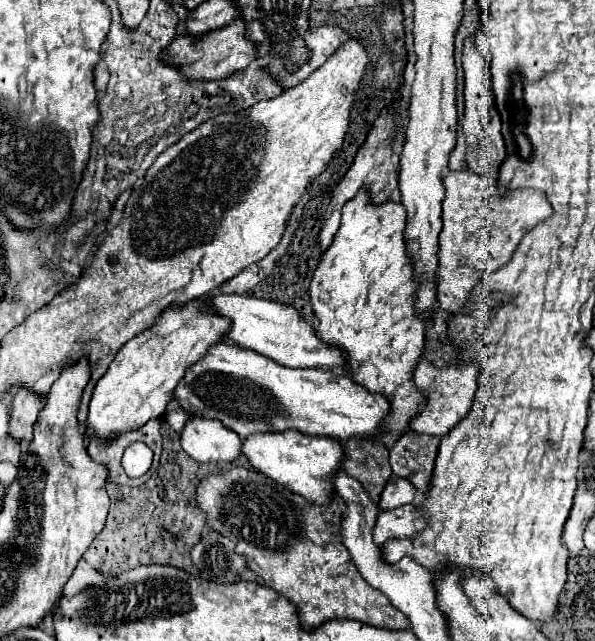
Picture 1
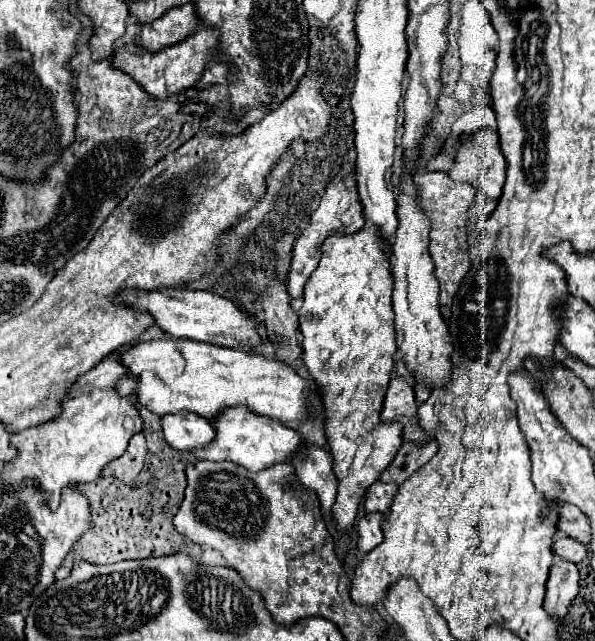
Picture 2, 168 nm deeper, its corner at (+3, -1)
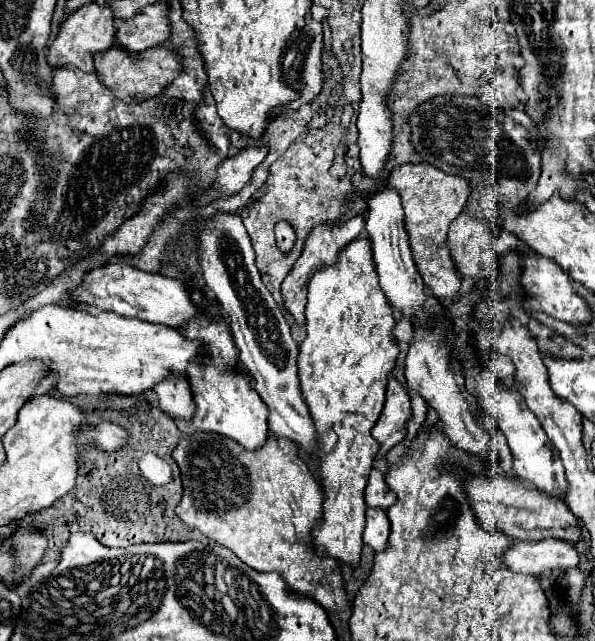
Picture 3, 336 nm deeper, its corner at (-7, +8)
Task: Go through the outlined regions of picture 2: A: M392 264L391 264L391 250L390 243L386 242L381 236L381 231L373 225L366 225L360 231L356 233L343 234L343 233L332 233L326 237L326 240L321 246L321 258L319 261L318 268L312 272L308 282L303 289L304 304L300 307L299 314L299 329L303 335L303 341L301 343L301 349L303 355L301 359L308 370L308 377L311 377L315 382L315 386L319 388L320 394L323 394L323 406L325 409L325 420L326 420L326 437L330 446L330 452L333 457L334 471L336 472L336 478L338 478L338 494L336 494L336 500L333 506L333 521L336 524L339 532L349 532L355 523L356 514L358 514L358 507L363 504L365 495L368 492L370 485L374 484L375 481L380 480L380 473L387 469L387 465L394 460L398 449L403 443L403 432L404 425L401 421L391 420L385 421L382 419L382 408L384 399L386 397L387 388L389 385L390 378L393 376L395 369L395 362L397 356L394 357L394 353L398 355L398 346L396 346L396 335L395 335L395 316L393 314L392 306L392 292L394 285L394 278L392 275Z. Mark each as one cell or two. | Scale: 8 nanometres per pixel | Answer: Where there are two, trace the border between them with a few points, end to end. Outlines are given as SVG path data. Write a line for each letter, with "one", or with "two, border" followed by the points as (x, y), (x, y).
A: one

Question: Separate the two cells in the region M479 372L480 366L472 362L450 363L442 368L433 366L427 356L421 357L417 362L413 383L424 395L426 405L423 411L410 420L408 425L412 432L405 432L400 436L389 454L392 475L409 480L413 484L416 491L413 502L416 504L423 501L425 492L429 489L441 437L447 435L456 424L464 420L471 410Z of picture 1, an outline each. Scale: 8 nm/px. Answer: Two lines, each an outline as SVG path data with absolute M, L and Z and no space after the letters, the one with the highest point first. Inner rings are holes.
M427 356L421 357L413 373L413 383L424 395L426 405L423 411L410 420L408 425L411 430L437 437L447 435L456 424L467 417L467 413L471 410L479 372L480 366L477 363L450 363L442 368L436 368Z
M405 432L389 454L392 475L409 480L415 487L414 503L423 501L435 467L441 437Z

